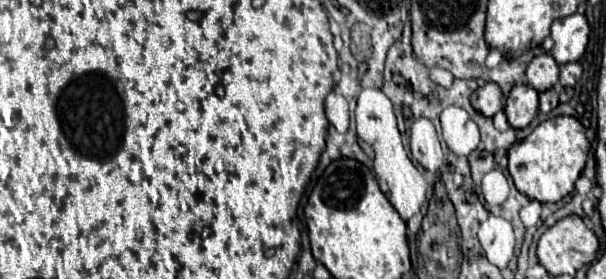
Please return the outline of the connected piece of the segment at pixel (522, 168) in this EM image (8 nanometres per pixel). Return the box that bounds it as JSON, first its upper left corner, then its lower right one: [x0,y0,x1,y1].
[509,117,589,203]

